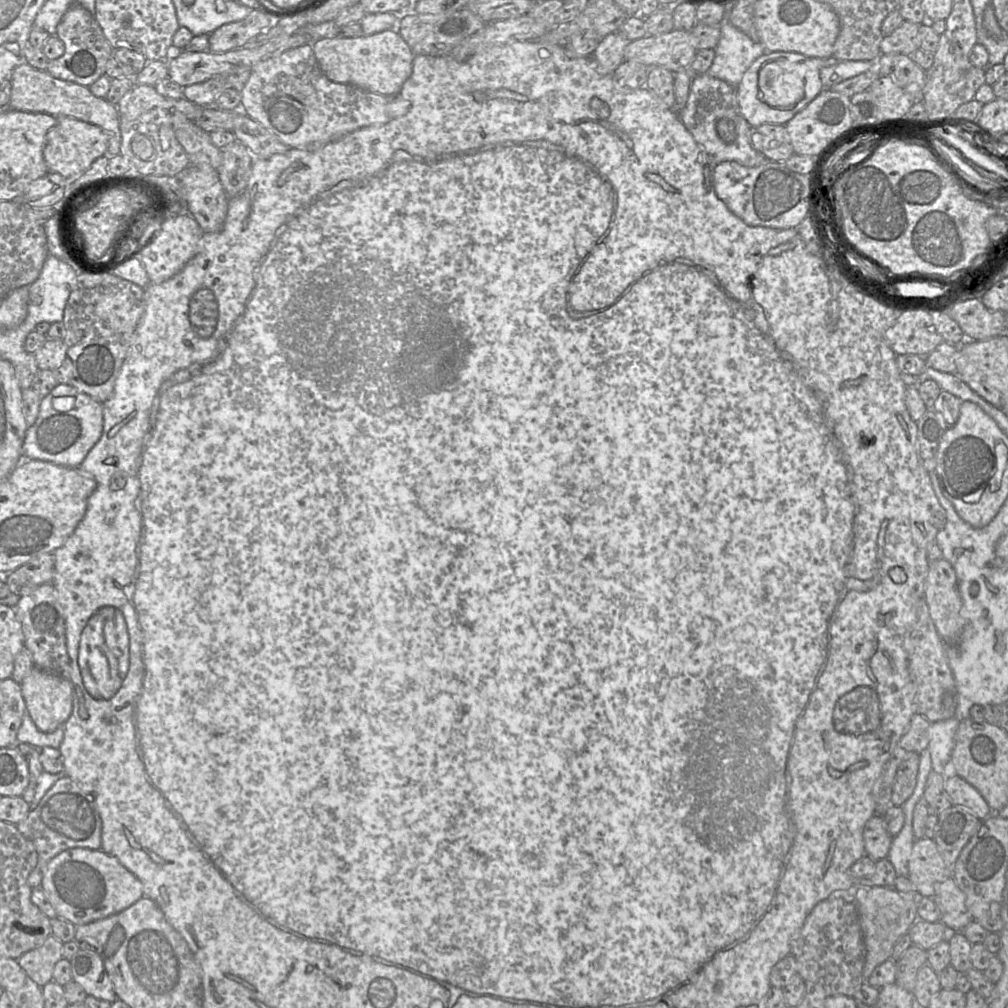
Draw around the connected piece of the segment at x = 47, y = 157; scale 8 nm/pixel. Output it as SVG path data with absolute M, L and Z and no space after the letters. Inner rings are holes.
M56 116L57 124L46 135L43 157L49 172L74 179L83 174L99 157L105 156L109 145L108 135L98 126L67 116Z

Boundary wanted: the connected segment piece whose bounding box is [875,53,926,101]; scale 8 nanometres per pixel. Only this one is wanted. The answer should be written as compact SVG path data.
M900 53L880 54L875 62L875 68L879 75L890 76L904 91L918 96L921 101L921 91L925 86L925 72L921 67L912 61L910 56Z

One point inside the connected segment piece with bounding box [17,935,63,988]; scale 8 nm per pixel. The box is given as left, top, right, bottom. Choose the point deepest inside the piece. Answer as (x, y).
(39, 963)

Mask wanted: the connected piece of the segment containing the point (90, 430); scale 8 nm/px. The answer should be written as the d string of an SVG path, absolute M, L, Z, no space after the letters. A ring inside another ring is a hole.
M57 384L57 386L41 399L39 414L36 422L28 427L23 443L24 459L37 459L52 462L54 464L78 468L85 459L88 452L98 442L103 430L103 405L91 396L78 391L70 384ZM72 396L75 405L67 411L58 411L53 407L52 400L56 397Z

